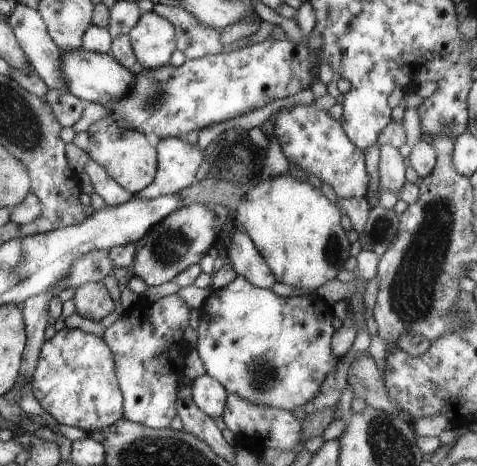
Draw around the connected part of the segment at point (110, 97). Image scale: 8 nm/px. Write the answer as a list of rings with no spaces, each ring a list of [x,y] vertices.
[[[70,48],[70,52],[61,51],[62,72],[65,73],[66,88],[74,96],[81,98],[86,103],[96,102],[102,106],[108,106],[114,100],[124,98],[134,80],[136,74],[132,74],[128,68],[124,68],[116,58],[109,54],[98,54],[97,52],[86,52],[83,48]]]

